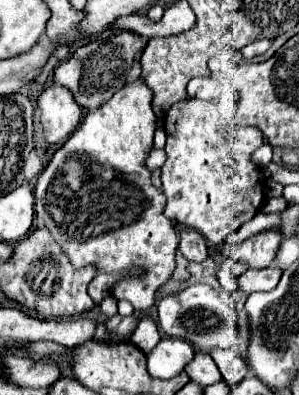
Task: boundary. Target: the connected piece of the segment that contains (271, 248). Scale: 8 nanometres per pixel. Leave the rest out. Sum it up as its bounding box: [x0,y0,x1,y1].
[233,231,283,269]

